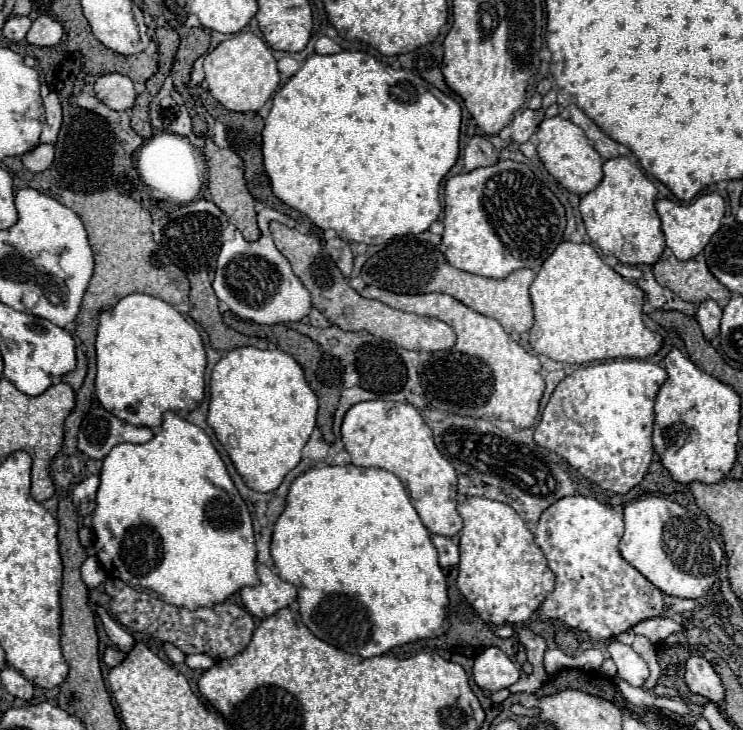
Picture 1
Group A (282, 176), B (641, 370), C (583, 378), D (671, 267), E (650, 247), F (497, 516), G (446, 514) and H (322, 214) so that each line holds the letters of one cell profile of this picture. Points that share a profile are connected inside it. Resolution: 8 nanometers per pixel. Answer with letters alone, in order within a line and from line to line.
A H
B C
D
E
F
G

